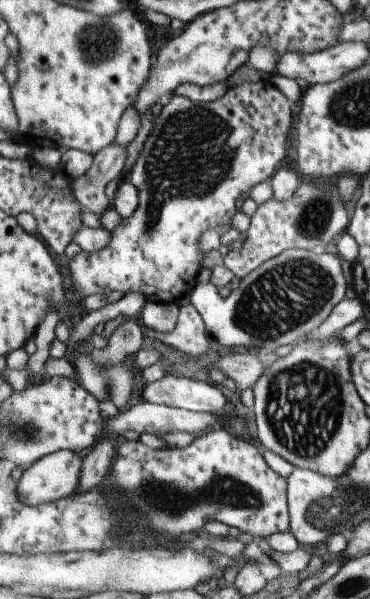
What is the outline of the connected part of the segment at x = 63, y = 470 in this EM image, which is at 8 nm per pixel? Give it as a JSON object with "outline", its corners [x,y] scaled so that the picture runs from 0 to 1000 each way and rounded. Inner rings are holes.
{"outline":[[[181,750],[149,753],[132,760],[119,760],[111,766],[76,776],[51,795],[46,806],[46,833],[62,843],[103,843],[105,840],[132,840],[181,830],[186,823],[208,813],[214,806],[214,786],[224,765],[211,756],[192,756]]]}

